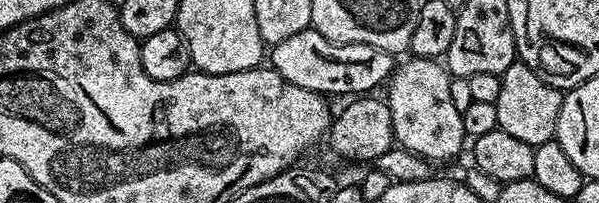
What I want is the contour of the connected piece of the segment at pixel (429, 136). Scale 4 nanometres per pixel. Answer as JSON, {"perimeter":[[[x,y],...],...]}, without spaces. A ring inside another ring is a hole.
{"perimeter":[[[406,58],[403,64],[401,61],[391,72],[390,79],[384,88],[384,99],[392,114],[392,130],[397,147],[408,150],[428,162],[450,160],[453,156],[461,154],[462,143],[467,143],[468,138],[464,134],[462,112],[456,110],[452,102],[451,79],[449,71],[438,60]]]}

